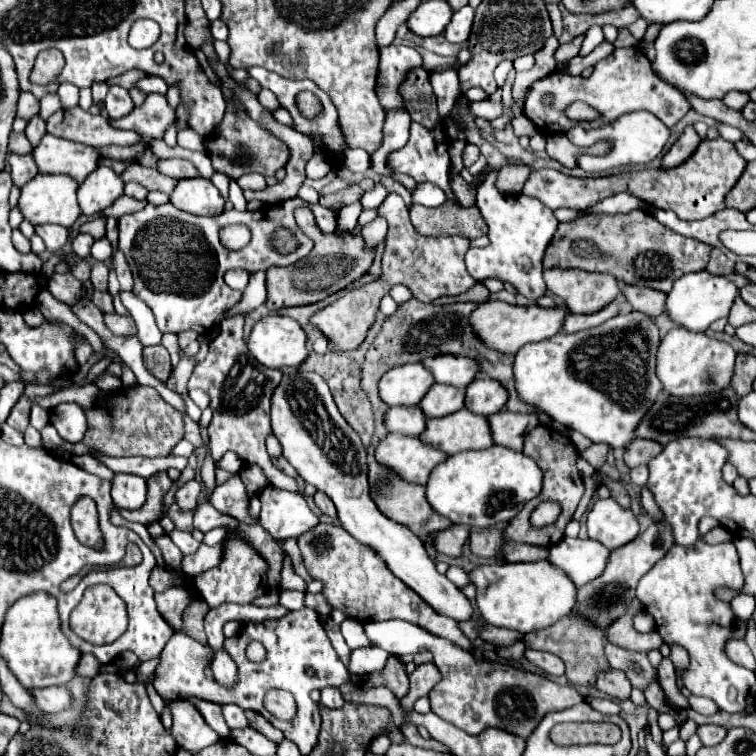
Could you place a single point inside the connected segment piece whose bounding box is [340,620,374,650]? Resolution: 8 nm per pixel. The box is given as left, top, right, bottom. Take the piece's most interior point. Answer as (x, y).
(352, 631)

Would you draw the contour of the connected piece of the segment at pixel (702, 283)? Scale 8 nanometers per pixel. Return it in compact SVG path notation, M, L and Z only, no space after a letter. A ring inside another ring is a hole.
M706 270L690 272L690 274L686 274L674 282L674 288L666 300L666 308L668 308L668 314L680 326L694 330L694 332L704 332L714 320L726 318L730 314L730 308L732 308L738 294L740 294L738 286L732 280L728 280L726 276L710 274Z

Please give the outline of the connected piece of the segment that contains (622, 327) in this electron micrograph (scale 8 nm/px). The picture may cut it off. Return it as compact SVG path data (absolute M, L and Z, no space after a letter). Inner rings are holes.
M642 312L618 314L596 328L576 334L560 332L548 340L526 344L522 350L518 350L514 362L516 390L532 408L546 412L552 420L564 424L566 428L582 432L592 442L606 442L612 448L626 448L636 438L634 428L638 428L638 420L642 420L650 404L654 404L662 392L662 382L656 376L658 344L658 326Z

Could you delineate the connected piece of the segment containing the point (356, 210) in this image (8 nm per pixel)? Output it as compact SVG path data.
M354 202L354 204L348 204L344 208L340 208L340 216L338 216L338 228L340 232L352 232L358 224L358 216L362 212L362 204L360 202Z

